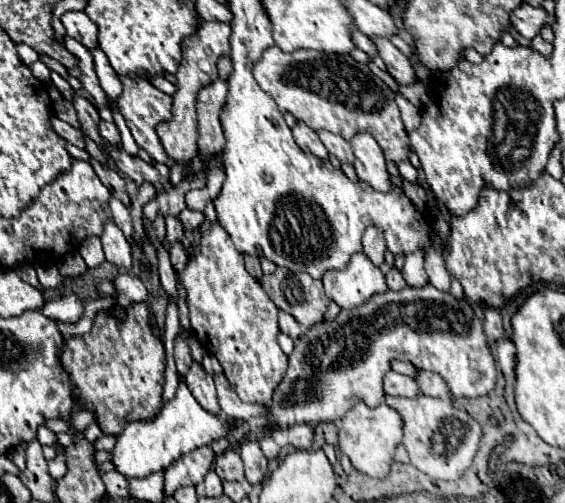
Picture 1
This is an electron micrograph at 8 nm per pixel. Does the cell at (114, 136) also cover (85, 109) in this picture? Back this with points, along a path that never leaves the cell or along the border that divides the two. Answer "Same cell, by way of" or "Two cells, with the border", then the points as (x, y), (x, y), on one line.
Two cells, with the border (101, 120), (100, 123), (98, 123), (98, 133), (100, 134), (100, 137), (104, 139), (105, 142)

